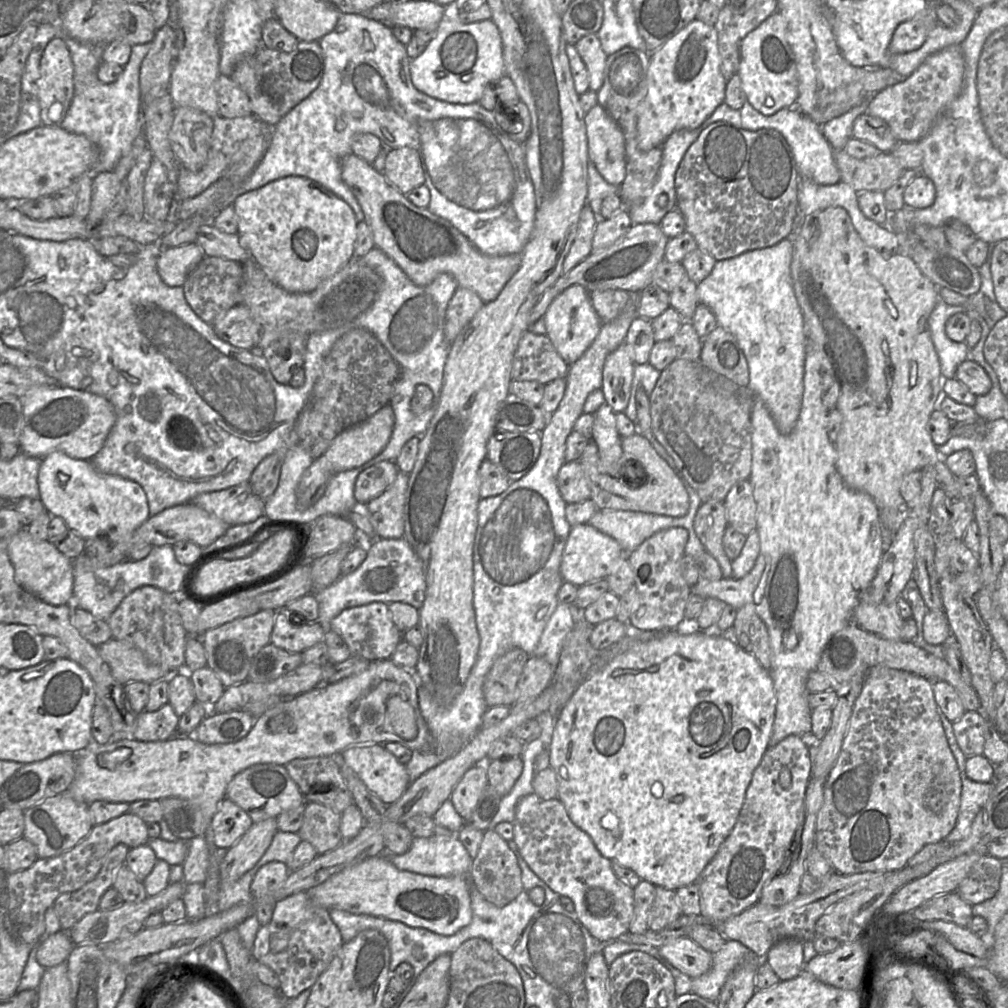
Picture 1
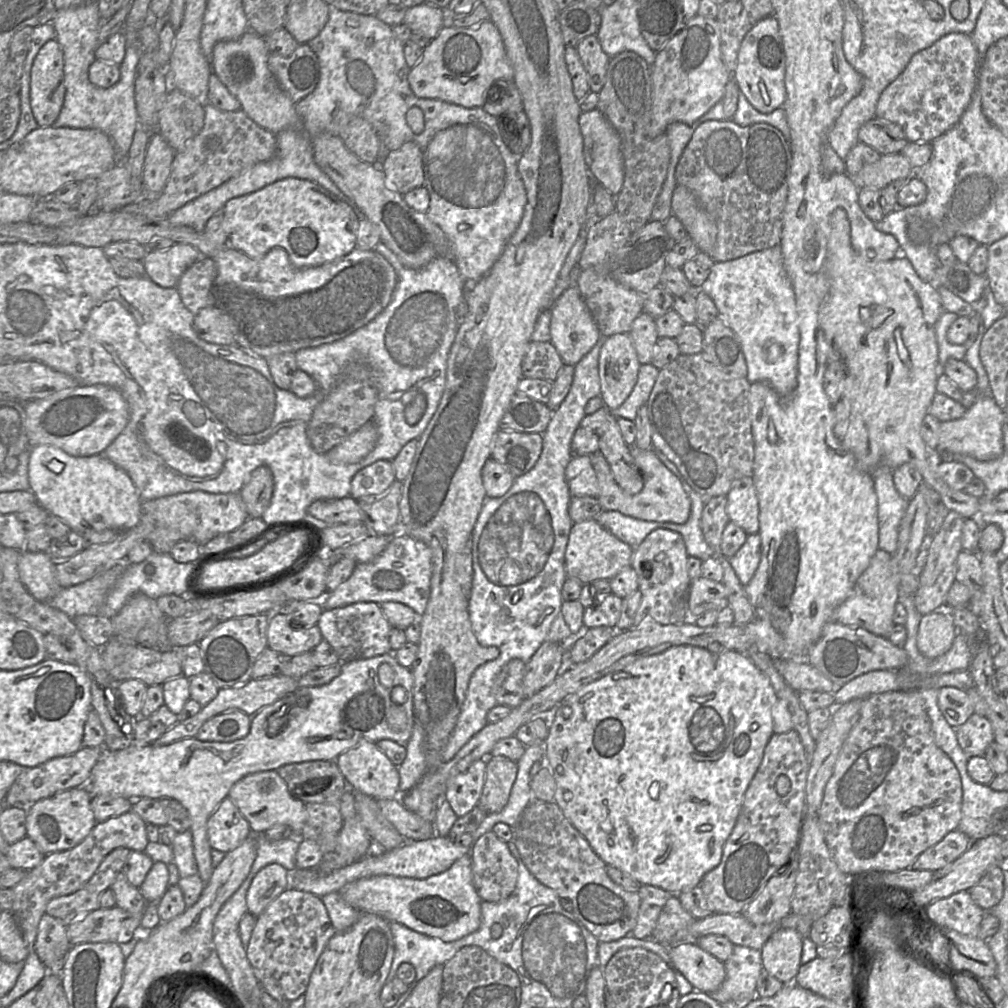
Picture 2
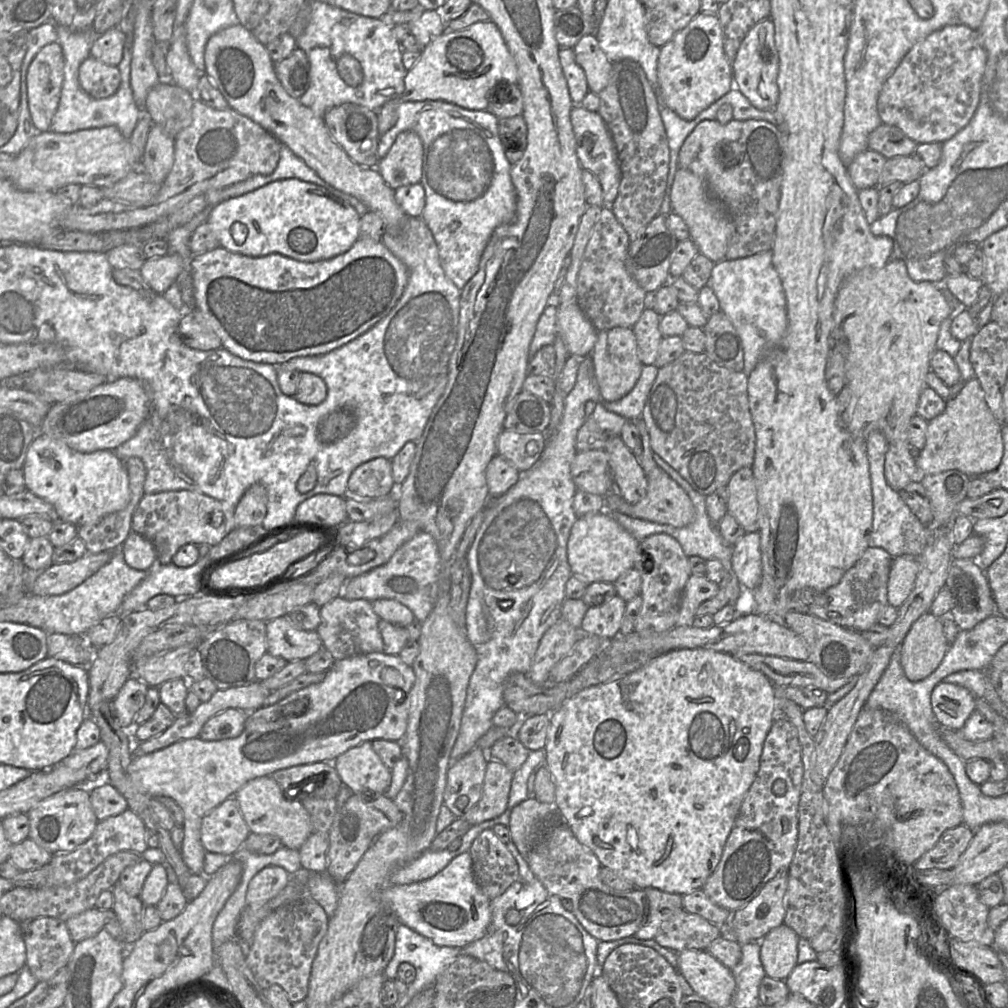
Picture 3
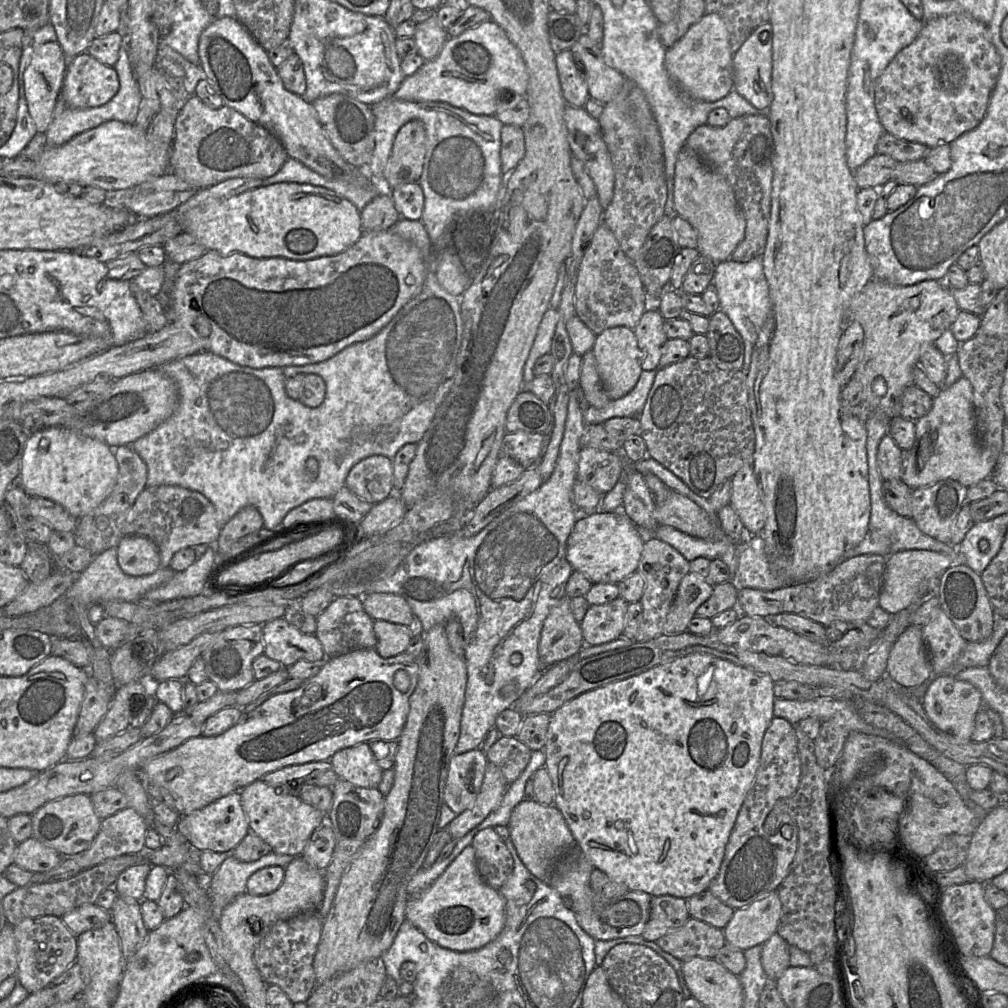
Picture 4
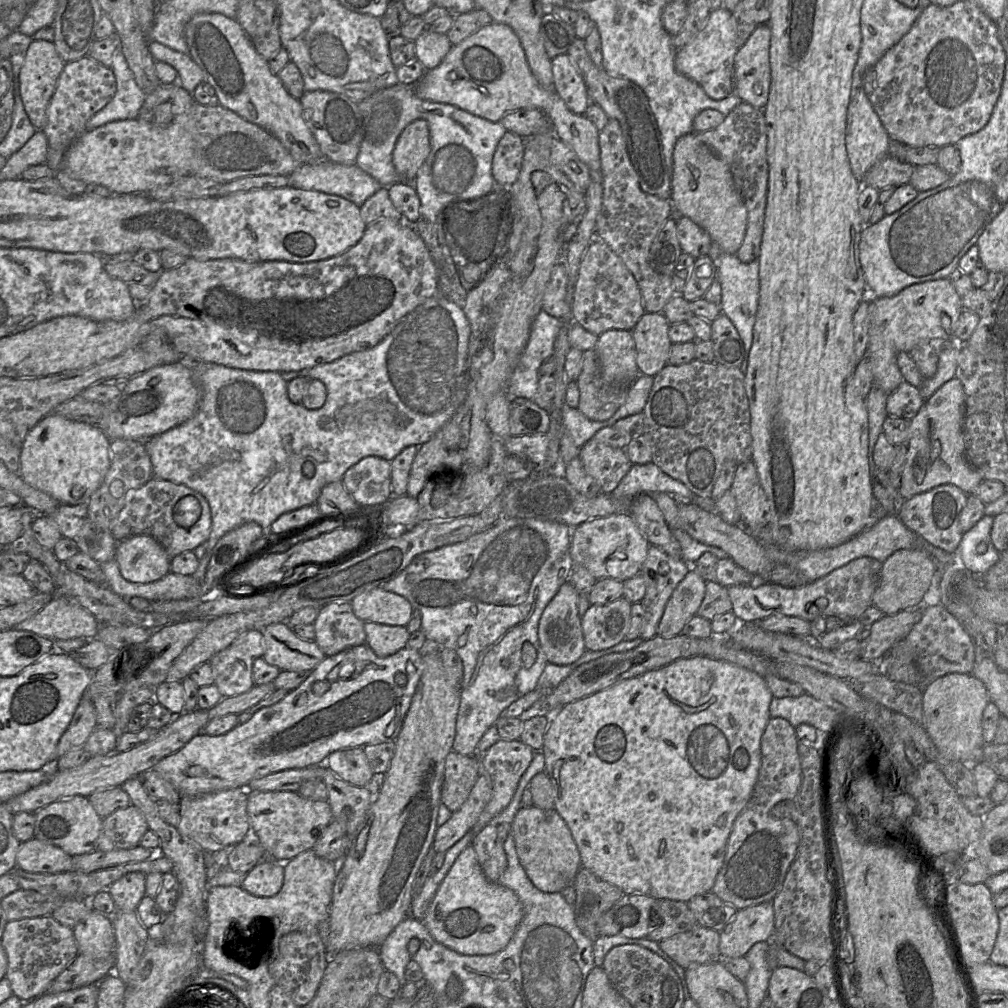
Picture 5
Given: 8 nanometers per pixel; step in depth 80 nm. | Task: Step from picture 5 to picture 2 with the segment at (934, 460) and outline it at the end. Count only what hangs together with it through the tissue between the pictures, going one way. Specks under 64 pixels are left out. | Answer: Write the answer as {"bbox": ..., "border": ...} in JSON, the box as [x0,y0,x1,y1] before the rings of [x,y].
{"bbox":[934,395,1004,461],"border":[[[991,395],[981,396],[966,409],[961,418],[940,422],[938,444],[934,451],[968,455],[979,461],[994,460],[1003,453],[1004,422],[1004,409],[996,404]]]}

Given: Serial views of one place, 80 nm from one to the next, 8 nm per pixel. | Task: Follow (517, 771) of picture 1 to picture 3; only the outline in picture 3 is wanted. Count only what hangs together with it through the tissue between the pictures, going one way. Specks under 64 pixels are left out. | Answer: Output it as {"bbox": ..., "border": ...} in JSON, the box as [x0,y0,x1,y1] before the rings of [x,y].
{"bbox":[462,760,514,826],"border":[[[489,760],[486,767],[482,796],[479,802],[462,816],[471,826],[502,815],[508,804],[511,782],[514,776],[506,765]]]}

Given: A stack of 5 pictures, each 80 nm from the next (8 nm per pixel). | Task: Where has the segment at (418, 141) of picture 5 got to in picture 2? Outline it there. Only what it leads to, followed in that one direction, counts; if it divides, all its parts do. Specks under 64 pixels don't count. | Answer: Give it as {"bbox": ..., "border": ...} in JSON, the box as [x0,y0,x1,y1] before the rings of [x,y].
{"bbox":[380,141,424,195],"border":[[[413,141],[390,151],[380,168],[391,187],[402,195],[424,185],[422,152]]]}

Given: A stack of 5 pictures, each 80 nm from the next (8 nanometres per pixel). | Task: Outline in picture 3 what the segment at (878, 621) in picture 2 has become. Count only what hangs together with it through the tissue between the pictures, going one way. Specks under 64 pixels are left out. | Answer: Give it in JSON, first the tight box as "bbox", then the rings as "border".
{"bbox":[788,546,893,632],"border":[[[869,546],[838,584],[822,592],[798,589],[788,600],[788,608],[851,630],[859,632],[869,630],[878,624],[882,610],[888,605],[887,585],[893,558],[884,549]]]}

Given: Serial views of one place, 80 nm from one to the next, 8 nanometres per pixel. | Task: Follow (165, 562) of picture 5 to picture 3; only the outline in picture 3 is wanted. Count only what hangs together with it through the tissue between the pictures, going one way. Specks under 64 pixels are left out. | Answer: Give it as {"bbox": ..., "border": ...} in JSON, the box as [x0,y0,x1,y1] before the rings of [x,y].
{"bbox":[121,531,157,571],"border":[[[133,531],[121,545],[127,565],[136,570],[147,571],[157,562],[157,553],[153,544]]]}

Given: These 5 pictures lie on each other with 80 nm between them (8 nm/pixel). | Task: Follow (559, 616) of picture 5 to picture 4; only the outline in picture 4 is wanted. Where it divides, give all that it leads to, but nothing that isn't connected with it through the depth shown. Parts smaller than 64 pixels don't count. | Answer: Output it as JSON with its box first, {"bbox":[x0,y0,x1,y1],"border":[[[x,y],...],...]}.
{"bbox":[538,597,584,667],"border":[[[564,597],[544,621],[538,655],[543,667],[576,656],[584,646],[584,639],[572,613],[571,598]]]}

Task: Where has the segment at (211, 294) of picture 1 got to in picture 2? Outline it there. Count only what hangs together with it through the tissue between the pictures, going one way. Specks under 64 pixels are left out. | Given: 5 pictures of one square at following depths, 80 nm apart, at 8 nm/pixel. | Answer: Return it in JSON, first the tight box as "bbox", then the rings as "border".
{"bbox":[176,257,216,315],"border":[[[201,257],[179,279],[176,289],[185,307],[194,315],[209,307],[208,298],[216,276],[215,261]]]}

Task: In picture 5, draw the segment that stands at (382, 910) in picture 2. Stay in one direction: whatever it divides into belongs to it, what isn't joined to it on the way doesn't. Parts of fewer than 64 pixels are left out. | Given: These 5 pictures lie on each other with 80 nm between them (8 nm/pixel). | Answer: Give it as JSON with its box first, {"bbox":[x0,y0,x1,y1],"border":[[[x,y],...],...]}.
{"bbox":[423,844,523,955],"border":[[[472,844],[457,857],[429,904],[423,924],[432,937],[444,946],[464,955],[489,955],[504,949],[523,918],[523,905],[511,889],[491,882],[484,875]]]}

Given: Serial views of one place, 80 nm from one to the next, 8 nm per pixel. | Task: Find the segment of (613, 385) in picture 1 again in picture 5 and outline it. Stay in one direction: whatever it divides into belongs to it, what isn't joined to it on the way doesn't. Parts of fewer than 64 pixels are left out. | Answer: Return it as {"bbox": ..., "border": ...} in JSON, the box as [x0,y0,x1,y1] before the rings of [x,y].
{"bbox":[595,330,640,385],"border":[[[608,330],[598,337],[595,351],[603,378],[617,385],[631,385],[640,375],[636,349],[629,330]]]}

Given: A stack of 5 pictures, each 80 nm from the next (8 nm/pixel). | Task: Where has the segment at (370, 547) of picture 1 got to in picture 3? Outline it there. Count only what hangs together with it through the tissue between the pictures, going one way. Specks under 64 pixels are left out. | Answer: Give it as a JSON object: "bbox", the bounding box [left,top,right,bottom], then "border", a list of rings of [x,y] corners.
{"bbox":[341,531,441,622],"border":[[[420,531],[399,547],[387,563],[348,579],[341,595],[349,600],[394,599],[407,606],[419,621],[424,622],[438,598],[440,573],[441,558],[437,542],[430,534]]]}

